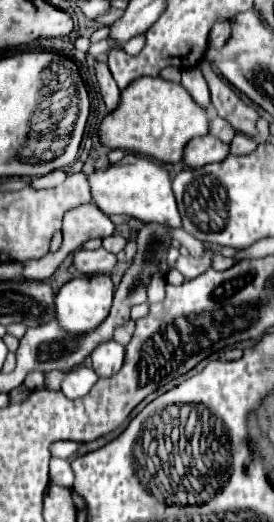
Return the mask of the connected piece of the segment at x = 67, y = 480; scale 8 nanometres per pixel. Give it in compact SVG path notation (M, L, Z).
M52 457L50 459L50 479L54 485L60 487L72 487L74 483L74 471L68 459L60 459L60 457Z

